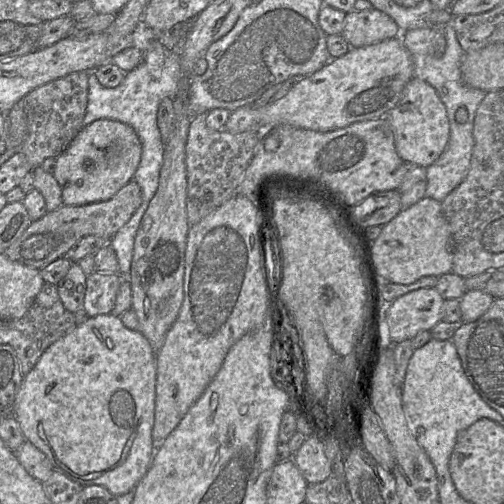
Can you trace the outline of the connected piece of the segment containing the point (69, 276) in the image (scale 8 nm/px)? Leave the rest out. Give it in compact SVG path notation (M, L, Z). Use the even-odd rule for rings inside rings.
M74 262L65 277L56 285L62 304L72 313L84 307L86 278L87 275L82 271L78 262Z

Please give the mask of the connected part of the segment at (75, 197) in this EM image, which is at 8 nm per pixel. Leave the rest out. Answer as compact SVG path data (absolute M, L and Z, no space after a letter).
M100 119L84 126L56 158L52 174L61 188L62 204L80 206L109 200L133 178L141 154L139 137L122 122Z

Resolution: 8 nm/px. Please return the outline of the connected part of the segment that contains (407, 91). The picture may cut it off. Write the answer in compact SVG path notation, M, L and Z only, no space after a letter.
M413 77L405 86L399 102L385 116L395 139L395 148L405 162L427 168L447 146L450 123L444 103L437 91L427 82Z

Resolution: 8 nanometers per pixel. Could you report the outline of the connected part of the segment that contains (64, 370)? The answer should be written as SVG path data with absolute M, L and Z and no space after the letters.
M111 313L101 314L89 317L84 323L74 327L73 330L55 341L43 352L35 366L23 377L9 414L17 420L26 440L49 458L54 471L61 472L82 486L100 485L114 496L120 496L129 491L134 491L136 485L146 474L153 459L152 429L154 425L155 390L156 358L147 338L141 332L125 327L120 317Z

